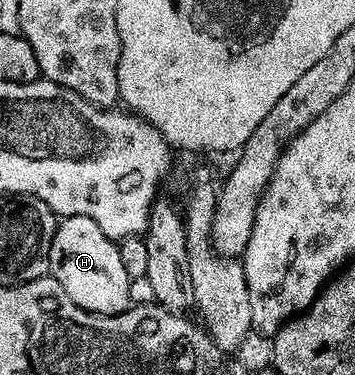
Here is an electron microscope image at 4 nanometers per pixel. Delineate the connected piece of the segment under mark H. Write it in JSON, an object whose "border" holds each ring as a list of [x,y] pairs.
{"border":[[[67,217],[59,224],[56,239],[52,243],[50,276],[58,280],[60,287],[64,287],[64,291],[68,291],[68,299],[72,299],[76,307],[89,313],[115,317],[131,308],[131,279],[128,271],[124,271],[124,263],[120,260],[118,245],[111,237],[104,235],[104,231],[100,231],[100,227],[96,227],[96,223],[87,217]]]}

